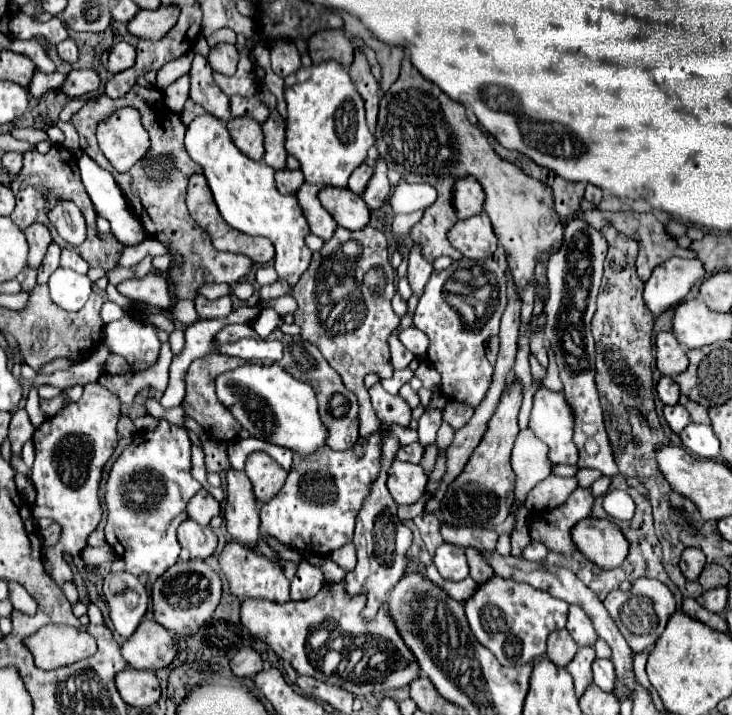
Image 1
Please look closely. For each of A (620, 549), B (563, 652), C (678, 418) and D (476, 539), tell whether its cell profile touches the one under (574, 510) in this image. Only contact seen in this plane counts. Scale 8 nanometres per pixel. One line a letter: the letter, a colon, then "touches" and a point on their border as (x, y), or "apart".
A: touches (571, 532)
B: apart
C: apart
D: apart

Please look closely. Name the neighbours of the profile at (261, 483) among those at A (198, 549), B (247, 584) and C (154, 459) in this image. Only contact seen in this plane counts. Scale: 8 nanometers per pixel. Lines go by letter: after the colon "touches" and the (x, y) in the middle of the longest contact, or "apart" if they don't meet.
A: apart
B: apart
C: apart

